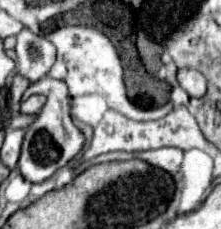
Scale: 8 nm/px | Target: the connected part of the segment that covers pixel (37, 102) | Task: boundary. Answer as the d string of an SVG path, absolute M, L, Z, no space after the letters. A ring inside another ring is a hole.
M30 95L28 99L24 99L20 103L20 111L26 113L26 115L36 115L42 109L44 103L46 103L46 97L44 95Z

